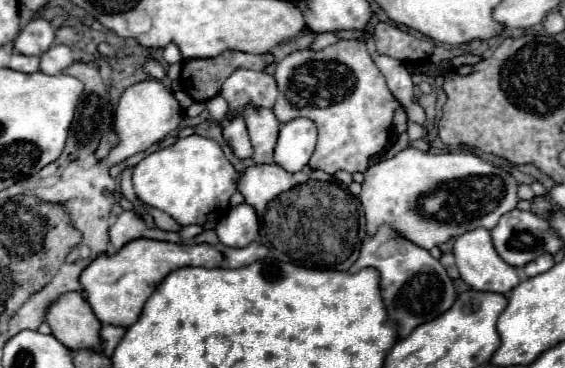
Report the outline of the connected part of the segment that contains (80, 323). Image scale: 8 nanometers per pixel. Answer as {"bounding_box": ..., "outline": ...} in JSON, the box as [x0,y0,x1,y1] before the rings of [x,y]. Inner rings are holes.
{"bounding_box":[45,291,101,351],"outline":[[[79,291],[59,295],[45,311],[51,333],[69,349],[91,347],[99,351],[101,323]]]}

